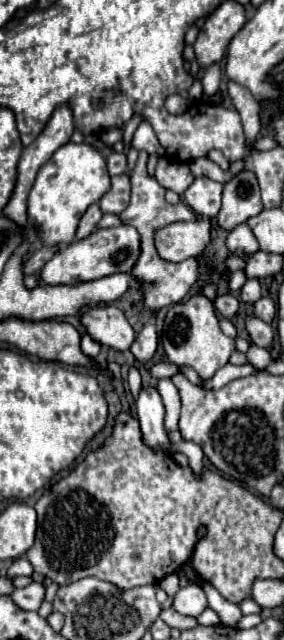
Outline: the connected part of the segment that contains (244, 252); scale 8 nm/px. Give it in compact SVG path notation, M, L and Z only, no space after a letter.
M240 224L234 230L230 230L226 246L228 246L228 250L232 254L236 254L240 258L252 256L252 254L256 254L260 250L260 246L256 242L256 236L252 234L252 230L250 230L248 224Z

